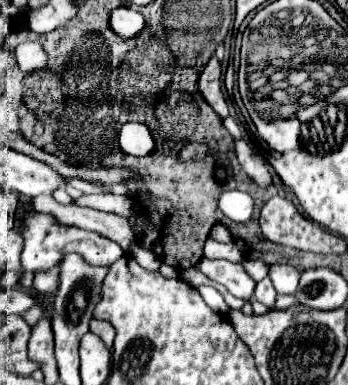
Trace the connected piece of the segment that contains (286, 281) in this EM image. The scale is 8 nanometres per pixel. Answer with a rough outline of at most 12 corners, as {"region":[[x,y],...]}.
{"region":[[275,264],[269,270],[277,294],[295,294],[299,272]]}

